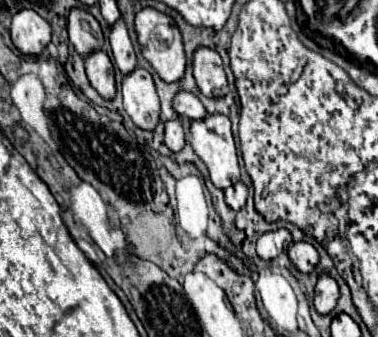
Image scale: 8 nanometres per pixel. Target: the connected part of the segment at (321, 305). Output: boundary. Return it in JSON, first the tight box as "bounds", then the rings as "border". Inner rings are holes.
{"bounds":[313,272,339,314],"border":[[[323,272],[317,280],[317,286],[315,286],[315,298],[313,298],[315,310],[319,314],[329,314],[335,308],[337,298],[339,298],[337,282],[331,278],[329,272]]]}

